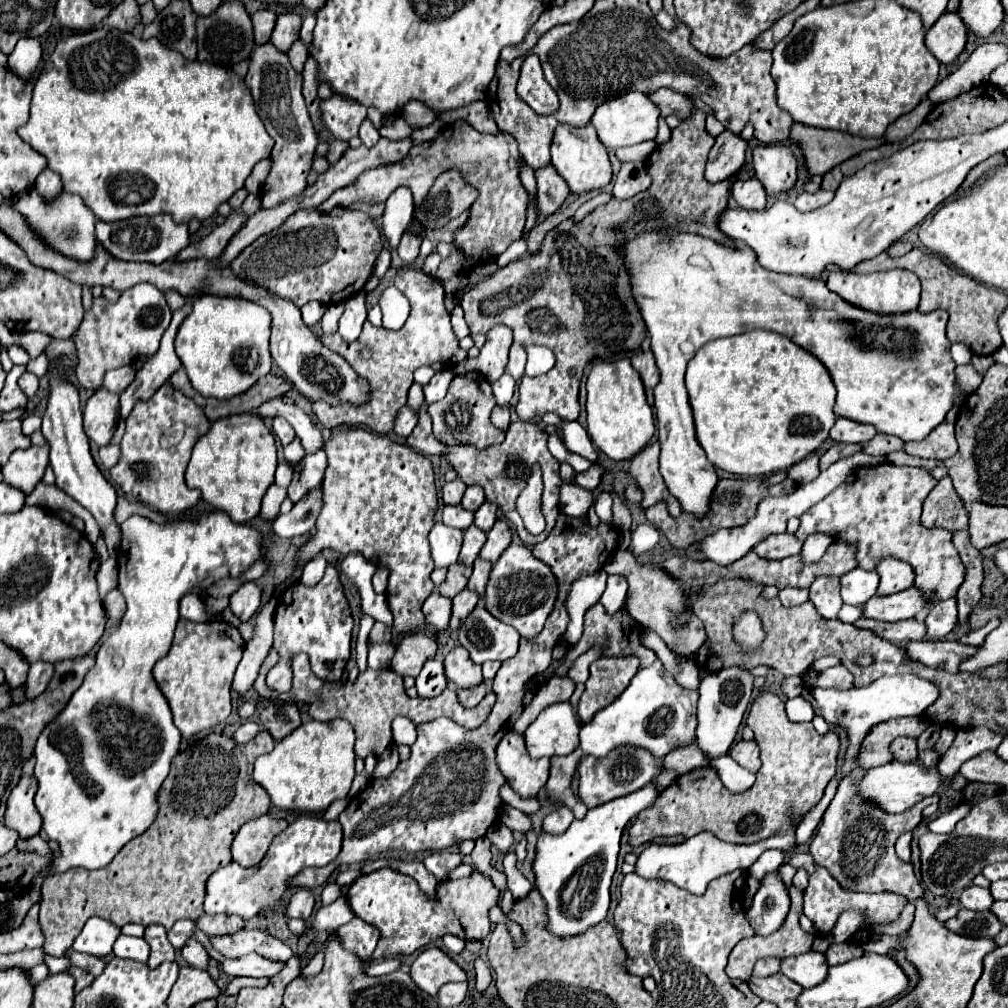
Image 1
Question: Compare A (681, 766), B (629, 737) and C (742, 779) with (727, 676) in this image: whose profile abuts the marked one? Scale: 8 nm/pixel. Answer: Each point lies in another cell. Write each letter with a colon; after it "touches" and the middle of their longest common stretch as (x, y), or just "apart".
A: touches (702, 751)
B: touches (696, 715)
C: touches (718, 757)

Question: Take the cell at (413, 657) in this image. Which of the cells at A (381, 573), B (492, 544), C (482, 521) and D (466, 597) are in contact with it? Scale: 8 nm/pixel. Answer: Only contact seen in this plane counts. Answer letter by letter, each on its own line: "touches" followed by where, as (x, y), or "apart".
A: apart
B: apart
C: apart
D: apart

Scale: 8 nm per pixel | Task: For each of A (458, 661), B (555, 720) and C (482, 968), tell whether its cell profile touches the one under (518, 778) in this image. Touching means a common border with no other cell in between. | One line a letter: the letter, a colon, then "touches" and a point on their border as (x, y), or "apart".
A: apart
B: touches (528, 751)
C: apart

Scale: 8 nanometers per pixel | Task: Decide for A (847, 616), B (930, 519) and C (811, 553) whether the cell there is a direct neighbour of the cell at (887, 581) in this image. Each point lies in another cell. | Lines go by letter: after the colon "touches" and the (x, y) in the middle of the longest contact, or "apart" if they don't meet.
A: apart
B: apart
C: apart

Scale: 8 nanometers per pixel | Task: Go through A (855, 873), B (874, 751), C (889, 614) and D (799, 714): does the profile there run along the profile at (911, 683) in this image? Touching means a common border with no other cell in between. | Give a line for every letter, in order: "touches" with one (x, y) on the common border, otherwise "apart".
A: touches (833, 796)
B: touches (882, 722)
C: apart
D: touches (809, 703)

